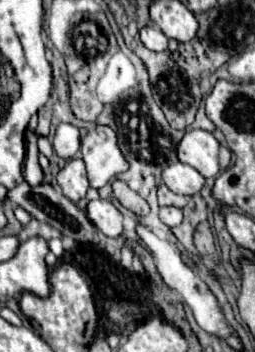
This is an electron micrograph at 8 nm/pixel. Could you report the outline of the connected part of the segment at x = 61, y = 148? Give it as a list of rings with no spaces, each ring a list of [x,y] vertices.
[[[59,124],[53,138],[53,150],[63,160],[75,158],[79,154],[79,130],[71,124]]]

